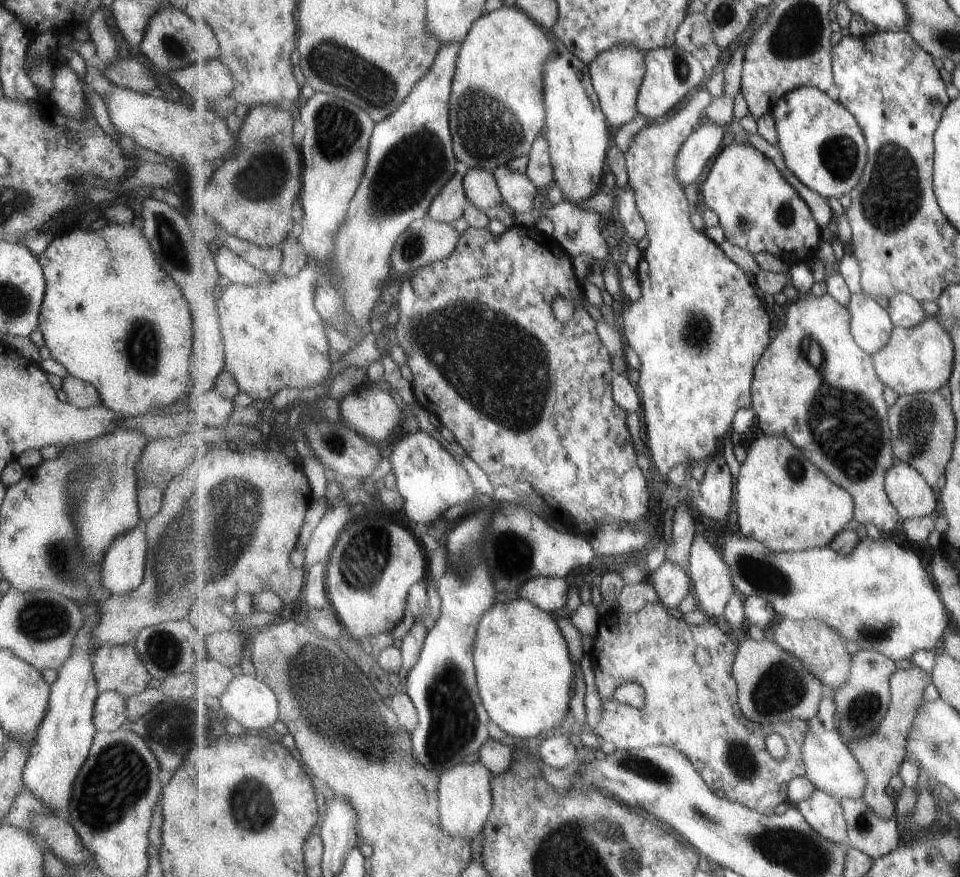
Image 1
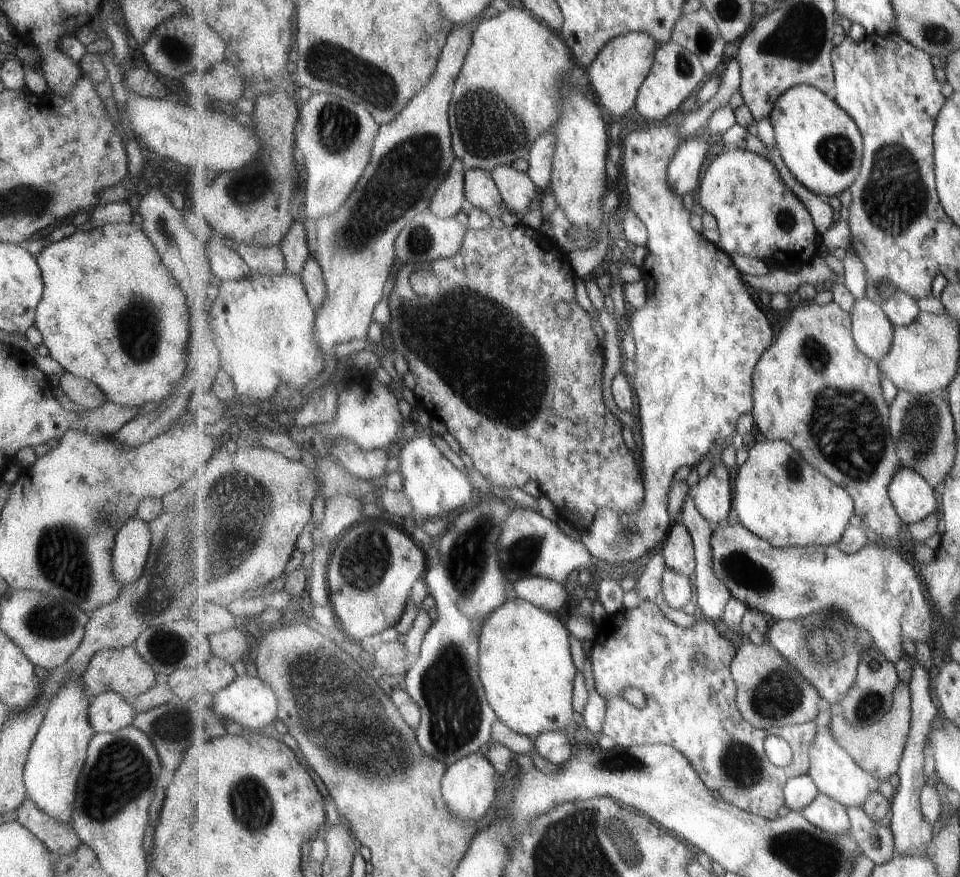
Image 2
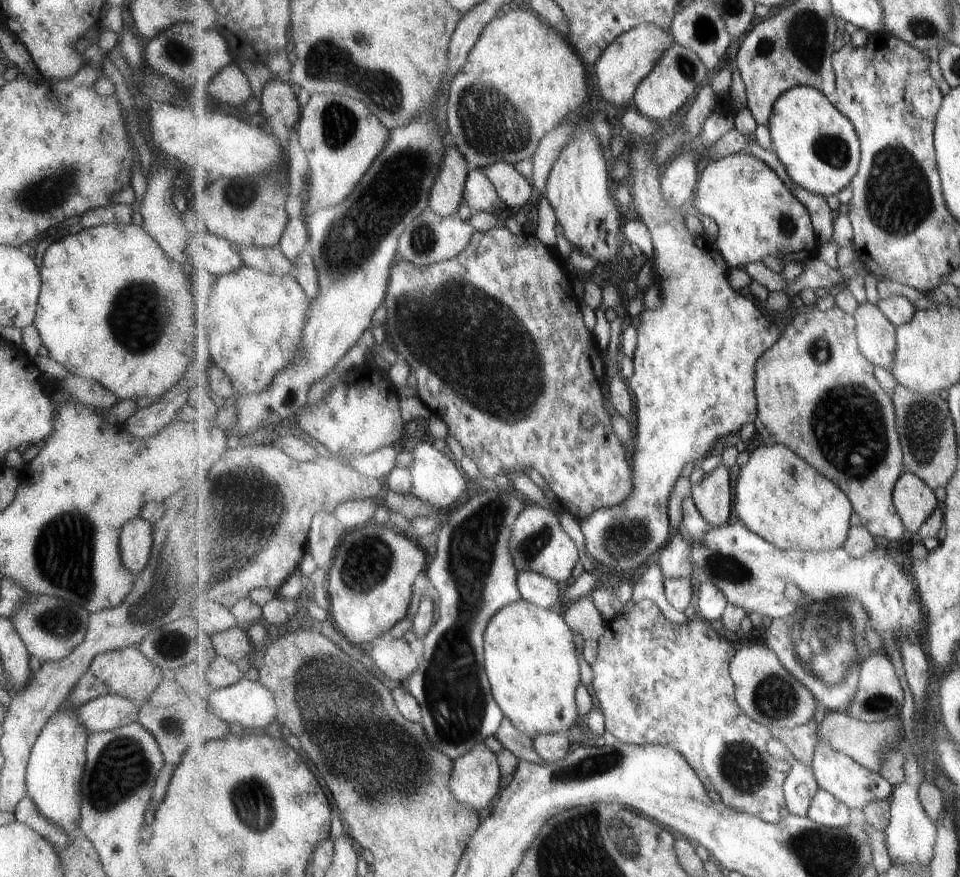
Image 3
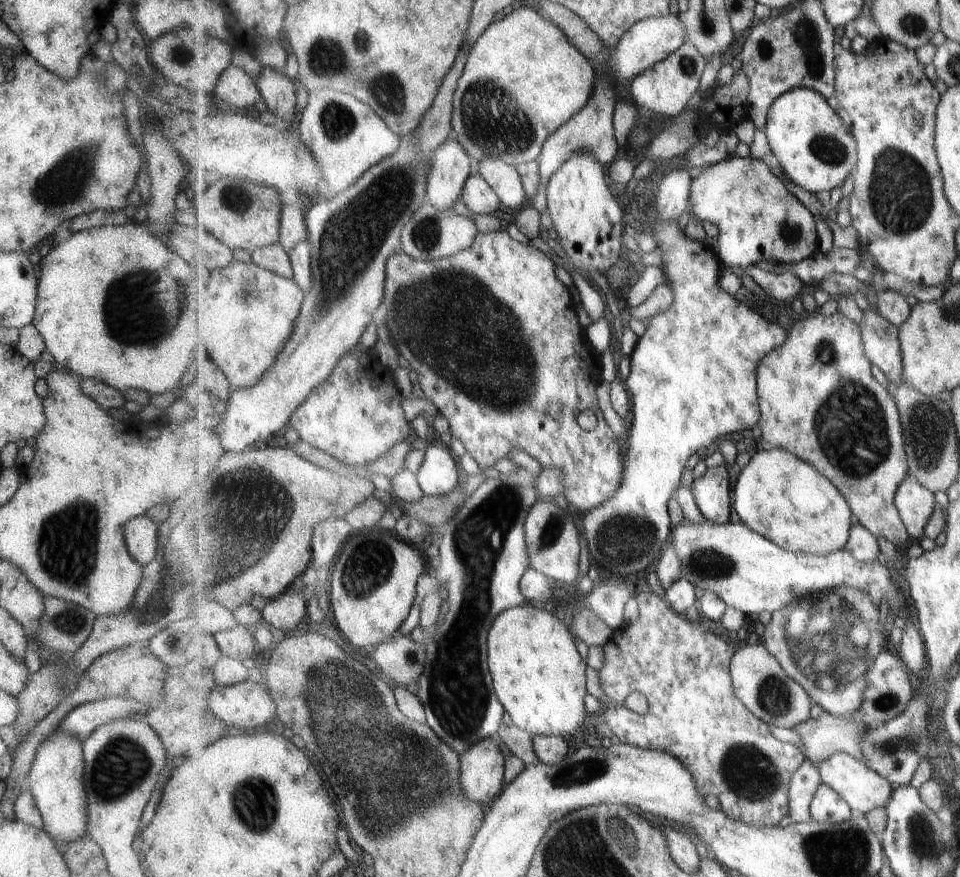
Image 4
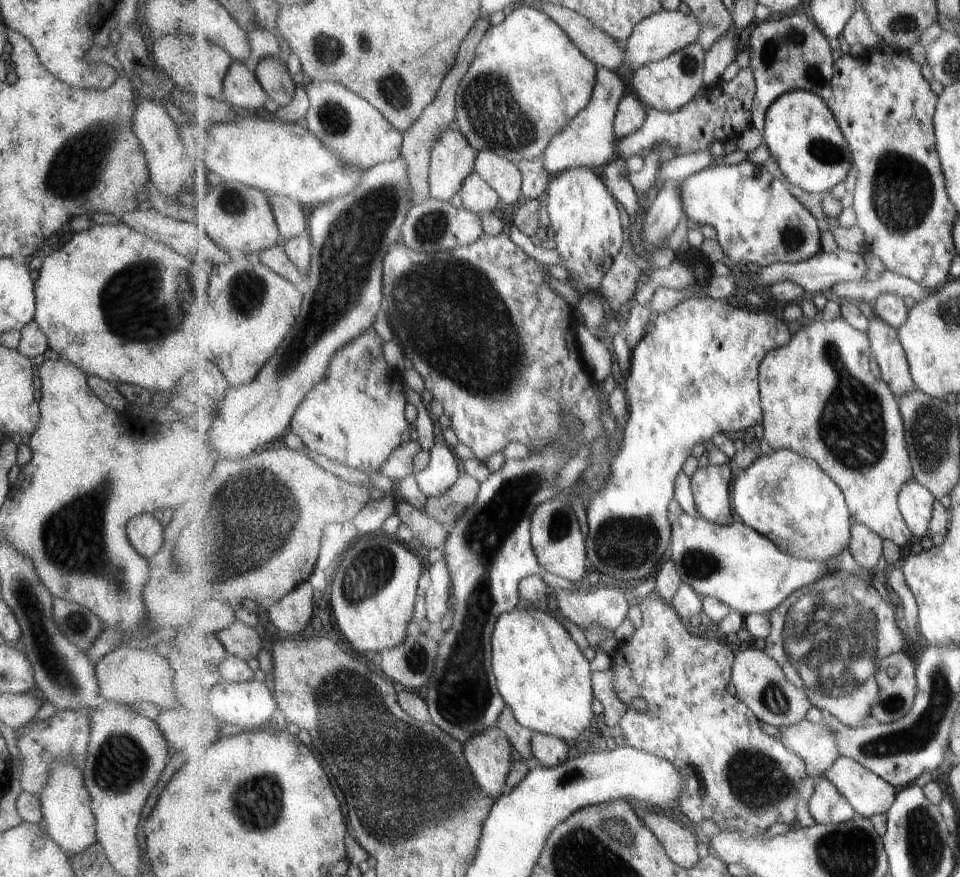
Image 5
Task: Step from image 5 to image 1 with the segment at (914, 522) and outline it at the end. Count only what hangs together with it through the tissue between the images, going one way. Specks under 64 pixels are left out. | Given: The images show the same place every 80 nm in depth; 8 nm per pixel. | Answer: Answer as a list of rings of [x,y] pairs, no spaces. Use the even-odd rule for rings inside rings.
[[[903,461],[888,470],[886,490],[903,522],[931,516],[941,506],[924,475]]]

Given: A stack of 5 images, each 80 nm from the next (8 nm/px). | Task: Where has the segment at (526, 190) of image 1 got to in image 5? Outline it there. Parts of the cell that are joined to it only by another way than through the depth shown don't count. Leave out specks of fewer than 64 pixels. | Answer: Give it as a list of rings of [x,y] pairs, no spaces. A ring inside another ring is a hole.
[[[482,150],[476,153],[475,170],[510,207],[517,207],[525,200],[522,193],[522,174],[514,162],[492,150]]]

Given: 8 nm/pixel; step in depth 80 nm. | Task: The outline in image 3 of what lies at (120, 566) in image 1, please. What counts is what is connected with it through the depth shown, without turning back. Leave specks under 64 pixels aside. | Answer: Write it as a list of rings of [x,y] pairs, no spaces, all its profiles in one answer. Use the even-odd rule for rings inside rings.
[[[137,516],[123,523],[118,536],[120,559],[133,576],[146,565],[152,545],[152,523]]]

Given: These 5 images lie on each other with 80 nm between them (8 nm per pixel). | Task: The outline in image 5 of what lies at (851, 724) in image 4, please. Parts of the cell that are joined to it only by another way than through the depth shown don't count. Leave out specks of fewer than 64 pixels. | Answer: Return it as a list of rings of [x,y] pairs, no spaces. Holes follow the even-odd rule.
[[[805,718],[800,723],[785,727],[779,731],[781,734],[779,740],[805,761],[808,766],[808,774],[811,777],[825,776],[840,757],[836,734],[825,720],[814,723]]]

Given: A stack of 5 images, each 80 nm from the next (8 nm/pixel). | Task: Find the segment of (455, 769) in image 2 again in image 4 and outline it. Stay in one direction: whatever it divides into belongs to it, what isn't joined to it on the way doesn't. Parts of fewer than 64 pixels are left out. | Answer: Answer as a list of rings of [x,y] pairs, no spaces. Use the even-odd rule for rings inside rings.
[[[485,737],[460,754],[466,797],[489,806],[502,793],[506,756],[497,737]]]

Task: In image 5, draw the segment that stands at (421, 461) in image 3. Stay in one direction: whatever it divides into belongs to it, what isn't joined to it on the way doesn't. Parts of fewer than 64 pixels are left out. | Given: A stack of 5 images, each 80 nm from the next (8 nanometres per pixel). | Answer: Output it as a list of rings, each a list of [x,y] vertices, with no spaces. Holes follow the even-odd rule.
[[[437,443],[430,454],[428,466],[415,472],[415,475],[423,494],[428,498],[437,498],[447,493],[460,480],[461,461],[446,443]]]

